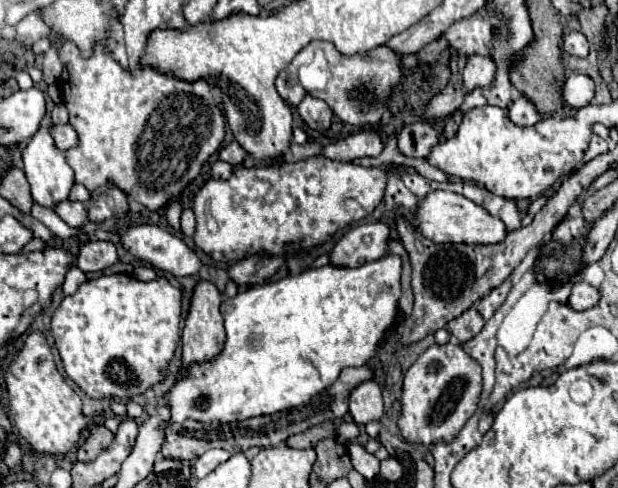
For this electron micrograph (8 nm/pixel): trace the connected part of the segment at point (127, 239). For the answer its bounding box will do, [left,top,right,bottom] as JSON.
[122,225,202,277]

